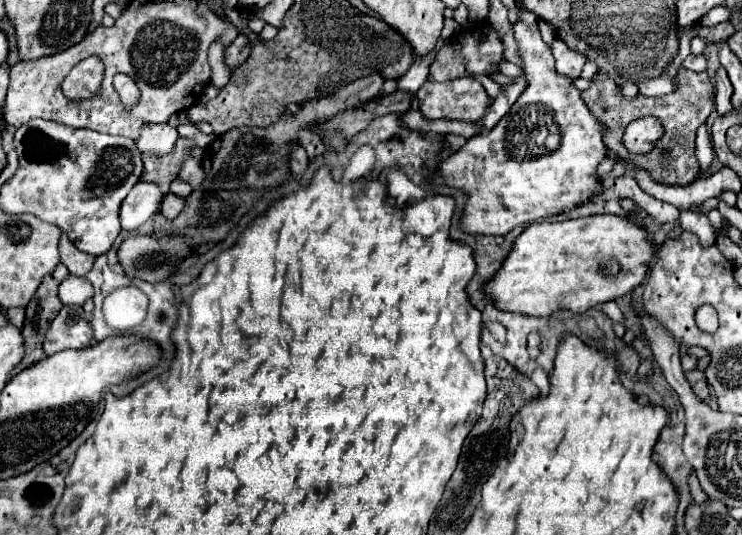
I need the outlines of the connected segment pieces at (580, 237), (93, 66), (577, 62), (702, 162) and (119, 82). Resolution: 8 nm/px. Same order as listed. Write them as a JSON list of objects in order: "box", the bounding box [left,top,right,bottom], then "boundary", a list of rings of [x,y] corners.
[{"box":[482,215,656,317],"boundary":[[[592,215],[582,219],[570,219],[562,223],[532,223],[528,225],[516,239],[506,255],[500,269],[488,279],[482,291],[490,297],[492,305],[500,311],[532,315],[532,317],[548,317],[558,309],[568,309],[572,313],[584,313],[592,307],[598,307],[606,301],[614,301],[638,287],[646,271],[656,259],[654,245],[646,239],[646,231],[636,223],[628,221],[628,217],[618,215]]]},{"box":[62,57,104,101],"boundary":[[[88,57],[80,61],[70,75],[62,83],[62,93],[70,101],[82,101],[90,99],[98,93],[104,79],[104,65],[98,57]]]},{"box":[552,37,586,79],"boundary":[[[558,37],[554,41],[554,45],[552,45],[552,53],[556,57],[556,73],[558,75],[572,77],[572,79],[580,77],[580,71],[582,71],[584,63],[586,63],[586,59],[580,53],[574,53],[572,49],[568,49],[564,45],[564,41],[558,39]]]},{"box":[696,124,714,172],"boundary":[[[706,124],[701,125],[696,135],[696,157],[698,159],[701,170],[704,172],[711,166],[714,151],[713,144],[711,142],[711,135],[708,131]]]},{"box":[114,73,140,107],"boundary":[[[120,73],[118,77],[114,77],[114,87],[116,87],[116,91],[118,91],[118,95],[122,97],[122,103],[124,103],[126,107],[136,105],[138,97],[140,97],[140,91],[138,91],[138,87],[134,85],[134,81],[132,81],[130,77],[126,77],[126,75]]]}]

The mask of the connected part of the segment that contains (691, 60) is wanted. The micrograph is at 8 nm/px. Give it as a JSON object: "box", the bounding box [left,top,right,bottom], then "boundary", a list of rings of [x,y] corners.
{"box":[682,55,708,71],"boundary":[[[688,55],[686,59],[684,59],[684,63],[682,63],[686,69],[690,69],[690,71],[706,71],[706,67],[708,67],[708,59],[706,59],[706,55]]]}

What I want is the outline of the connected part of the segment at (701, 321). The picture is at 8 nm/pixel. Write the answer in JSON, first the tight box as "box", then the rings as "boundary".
{"box":[695,304,719,333],"boundary":[[[705,304],[698,308],[695,314],[695,320],[697,326],[702,331],[708,333],[715,332],[719,325],[717,312],[709,304]]]}

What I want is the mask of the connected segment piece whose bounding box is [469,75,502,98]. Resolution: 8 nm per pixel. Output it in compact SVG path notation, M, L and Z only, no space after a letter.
M471 75L469 78L476 79L482 83L483 87L490 97L495 98L501 92L501 85L485 75Z

